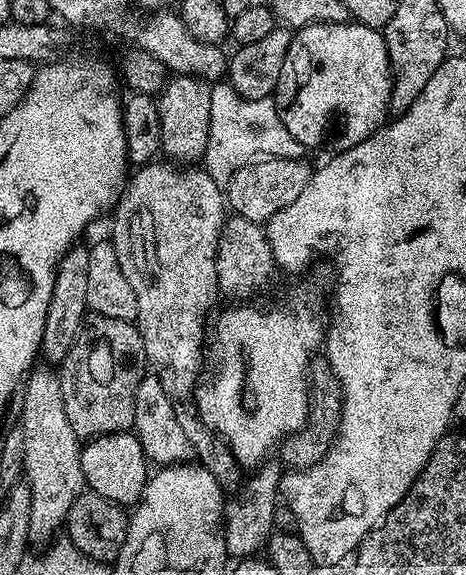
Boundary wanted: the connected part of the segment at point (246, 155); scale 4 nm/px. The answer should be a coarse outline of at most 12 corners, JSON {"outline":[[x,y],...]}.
{"outline":[[211,87],[201,163],[217,184],[261,156],[300,159],[274,98]]}

